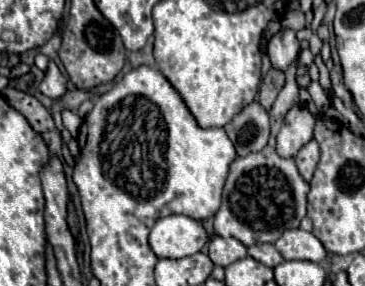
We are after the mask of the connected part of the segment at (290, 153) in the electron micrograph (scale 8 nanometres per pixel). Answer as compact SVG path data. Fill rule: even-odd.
M295 104L277 134L277 154L283 158L293 158L301 146L305 146L313 138L315 116L301 104Z

